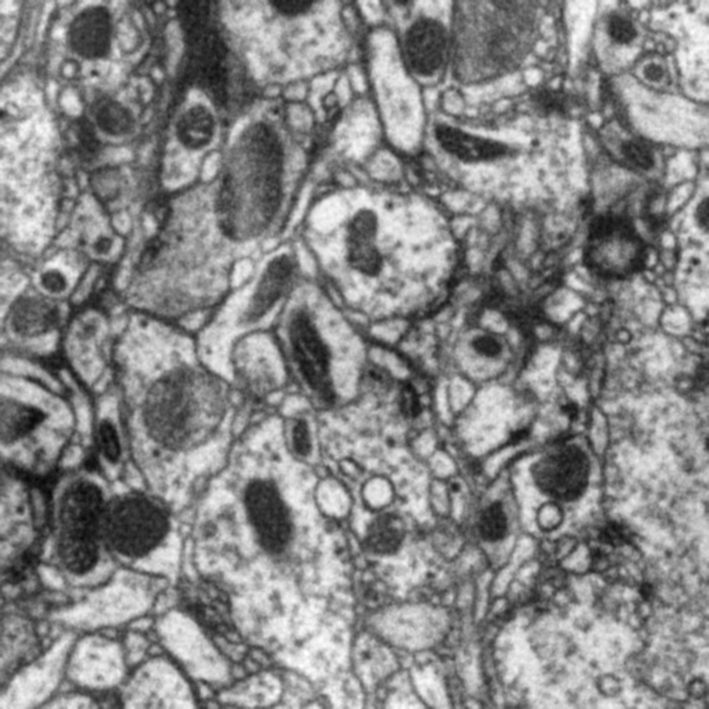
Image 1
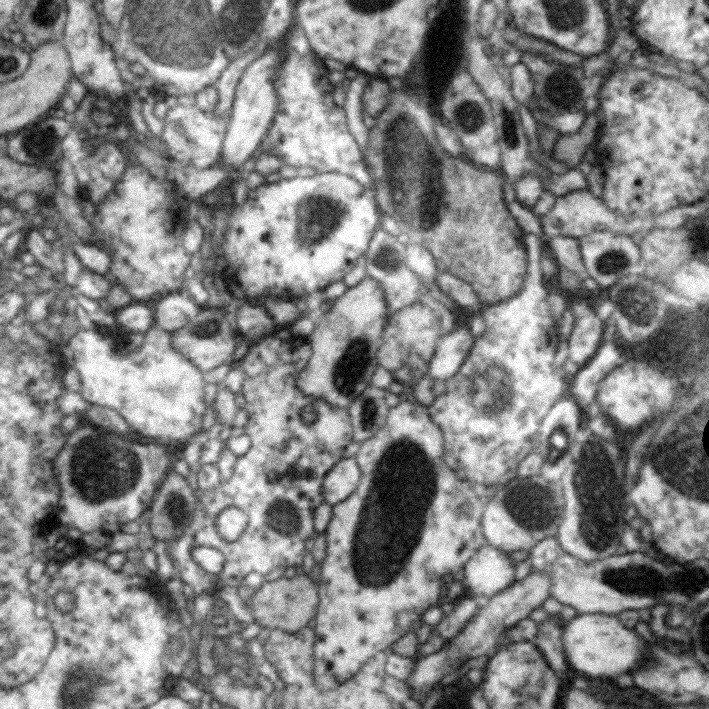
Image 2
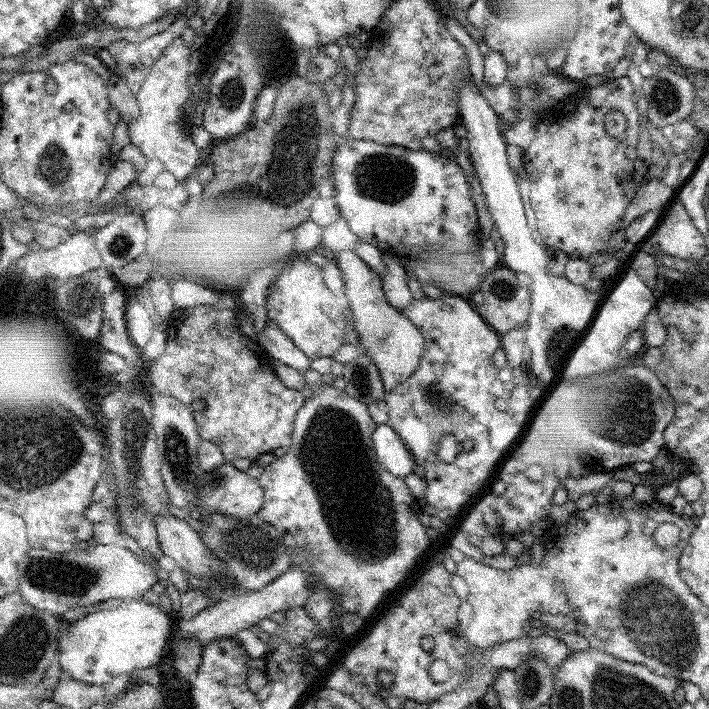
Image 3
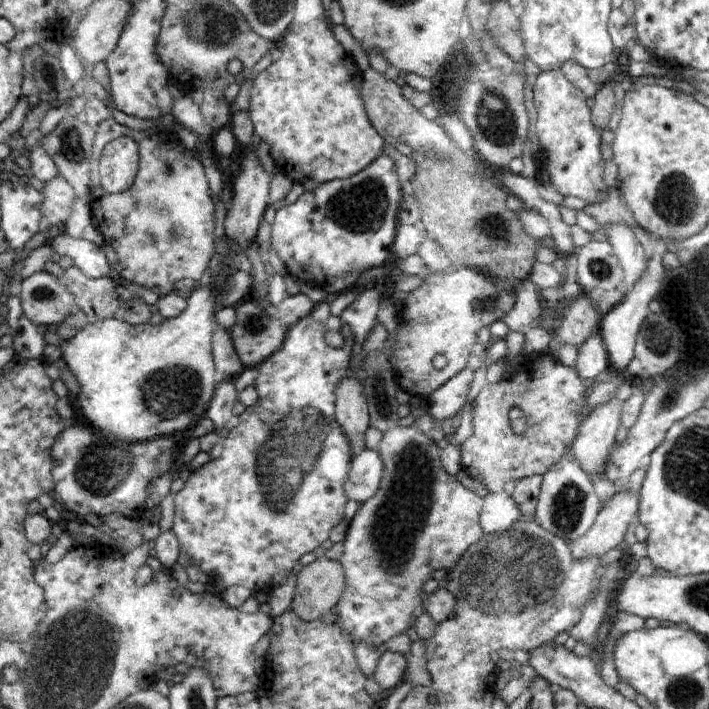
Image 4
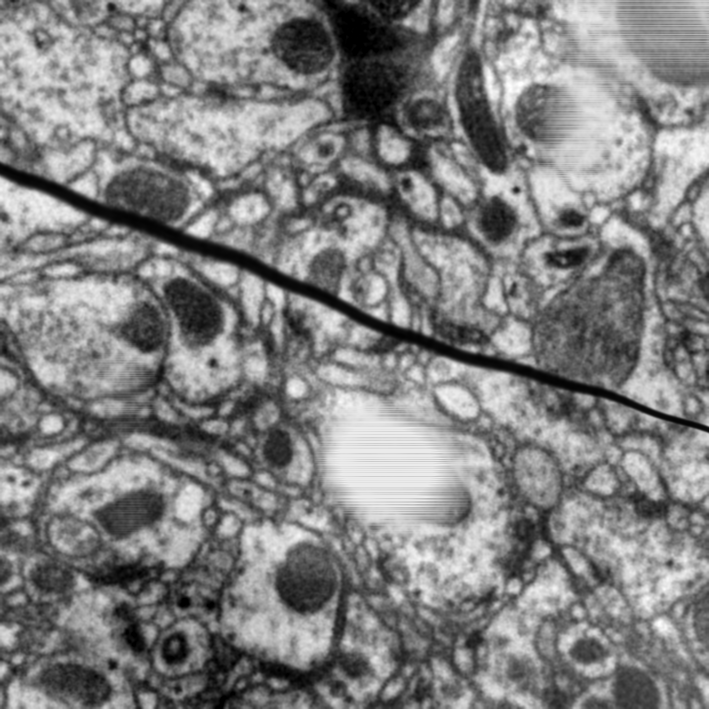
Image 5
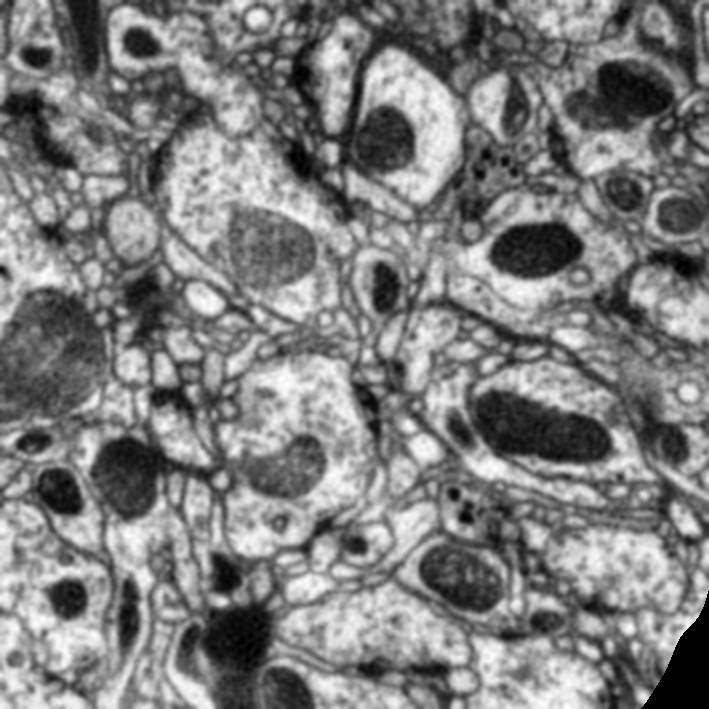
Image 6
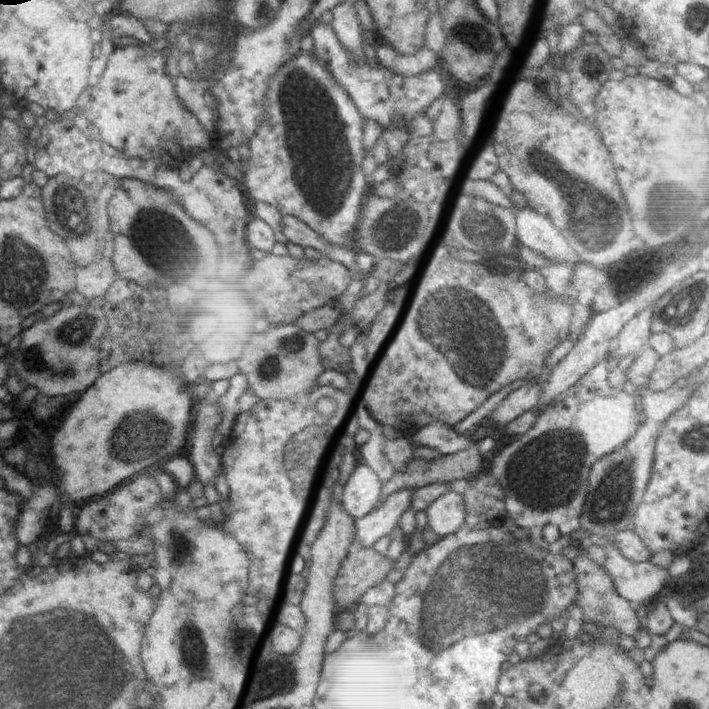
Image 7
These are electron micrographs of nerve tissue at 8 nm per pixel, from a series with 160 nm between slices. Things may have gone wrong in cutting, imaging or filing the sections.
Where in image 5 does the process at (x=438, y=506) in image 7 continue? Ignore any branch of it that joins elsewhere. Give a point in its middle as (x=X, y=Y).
(x=514, y=336)

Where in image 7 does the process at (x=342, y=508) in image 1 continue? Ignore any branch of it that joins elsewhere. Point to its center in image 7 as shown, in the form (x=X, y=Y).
(x=362, y=494)

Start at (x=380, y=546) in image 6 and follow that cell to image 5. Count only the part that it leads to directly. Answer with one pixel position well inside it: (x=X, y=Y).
(x=250, y=205)

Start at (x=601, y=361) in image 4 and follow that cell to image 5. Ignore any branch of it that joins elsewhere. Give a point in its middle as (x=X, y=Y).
(x=417, y=192)

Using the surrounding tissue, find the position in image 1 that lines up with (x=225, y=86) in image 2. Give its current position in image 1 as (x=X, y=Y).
(x=440, y=97)

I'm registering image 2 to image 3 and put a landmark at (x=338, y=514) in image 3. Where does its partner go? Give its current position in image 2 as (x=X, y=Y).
(x=401, y=536)

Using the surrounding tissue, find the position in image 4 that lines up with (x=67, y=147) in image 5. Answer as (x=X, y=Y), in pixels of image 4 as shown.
(x=500, y=18)

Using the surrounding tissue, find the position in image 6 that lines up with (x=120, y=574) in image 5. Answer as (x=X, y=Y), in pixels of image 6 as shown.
(x=562, y=191)

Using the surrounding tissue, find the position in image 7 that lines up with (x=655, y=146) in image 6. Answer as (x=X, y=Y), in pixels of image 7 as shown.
(x=14, y=195)

